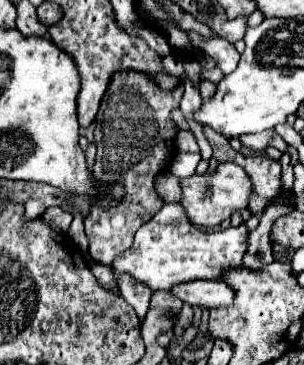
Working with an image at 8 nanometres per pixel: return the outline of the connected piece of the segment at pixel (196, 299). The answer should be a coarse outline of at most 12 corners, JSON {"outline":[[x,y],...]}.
{"outline":[[192,280],[170,292],[190,306],[218,308],[234,300],[220,280]]}

